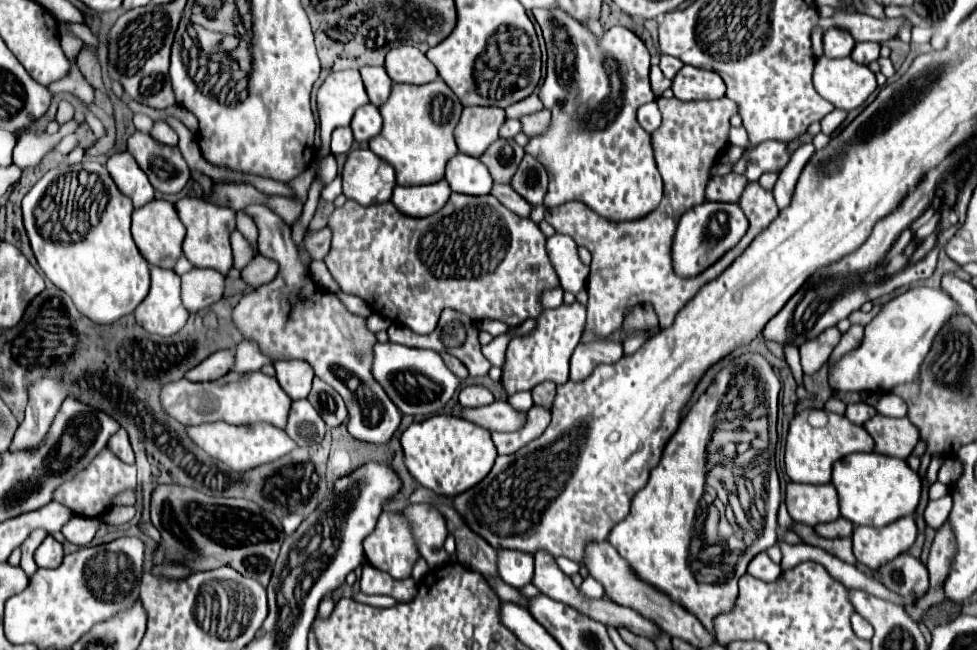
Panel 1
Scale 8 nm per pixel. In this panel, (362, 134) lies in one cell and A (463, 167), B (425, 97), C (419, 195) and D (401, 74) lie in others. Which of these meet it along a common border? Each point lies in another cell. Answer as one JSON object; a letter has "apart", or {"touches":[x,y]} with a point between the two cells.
{"A":"apart","B":{"touches":[381,125]},"C":"apart","D":"apart"}

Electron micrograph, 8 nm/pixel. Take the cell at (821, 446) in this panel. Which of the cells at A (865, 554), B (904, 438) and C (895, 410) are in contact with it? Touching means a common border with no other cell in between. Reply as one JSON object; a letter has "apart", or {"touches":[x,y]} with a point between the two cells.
{"A":"apart","B":{"touches":[869,436]},"C":"apart"}

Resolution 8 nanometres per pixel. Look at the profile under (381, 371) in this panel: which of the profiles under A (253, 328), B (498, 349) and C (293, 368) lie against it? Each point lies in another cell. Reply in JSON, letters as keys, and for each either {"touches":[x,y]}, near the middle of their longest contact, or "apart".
{"A":{"touches":[380,384]},"B":"apart","C":"apart"}

